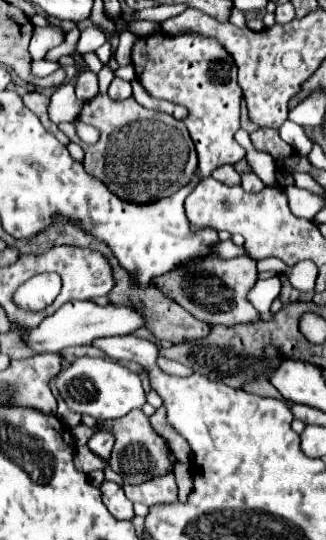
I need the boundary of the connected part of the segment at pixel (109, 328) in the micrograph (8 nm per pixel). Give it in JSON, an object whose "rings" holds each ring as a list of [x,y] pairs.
{"rings":[[[68,301],[54,315],[46,317],[38,327],[30,329],[22,337],[22,341],[34,353],[48,353],[48,351],[60,351],[70,345],[90,345],[92,339],[98,337],[128,335],[140,327],[144,327],[144,319],[130,307],[116,307],[116,305],[100,307],[92,301]]]}

